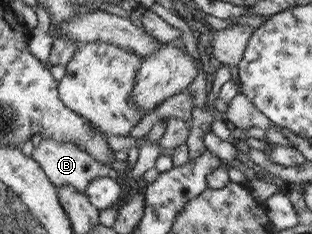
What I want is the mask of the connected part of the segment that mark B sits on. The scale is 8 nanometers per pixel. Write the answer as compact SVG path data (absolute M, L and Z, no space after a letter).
M43 137L39 145L34 146L32 159L39 163L56 189L71 186L79 194L85 193L95 178L118 177L115 170L97 162L74 142L59 142Z

